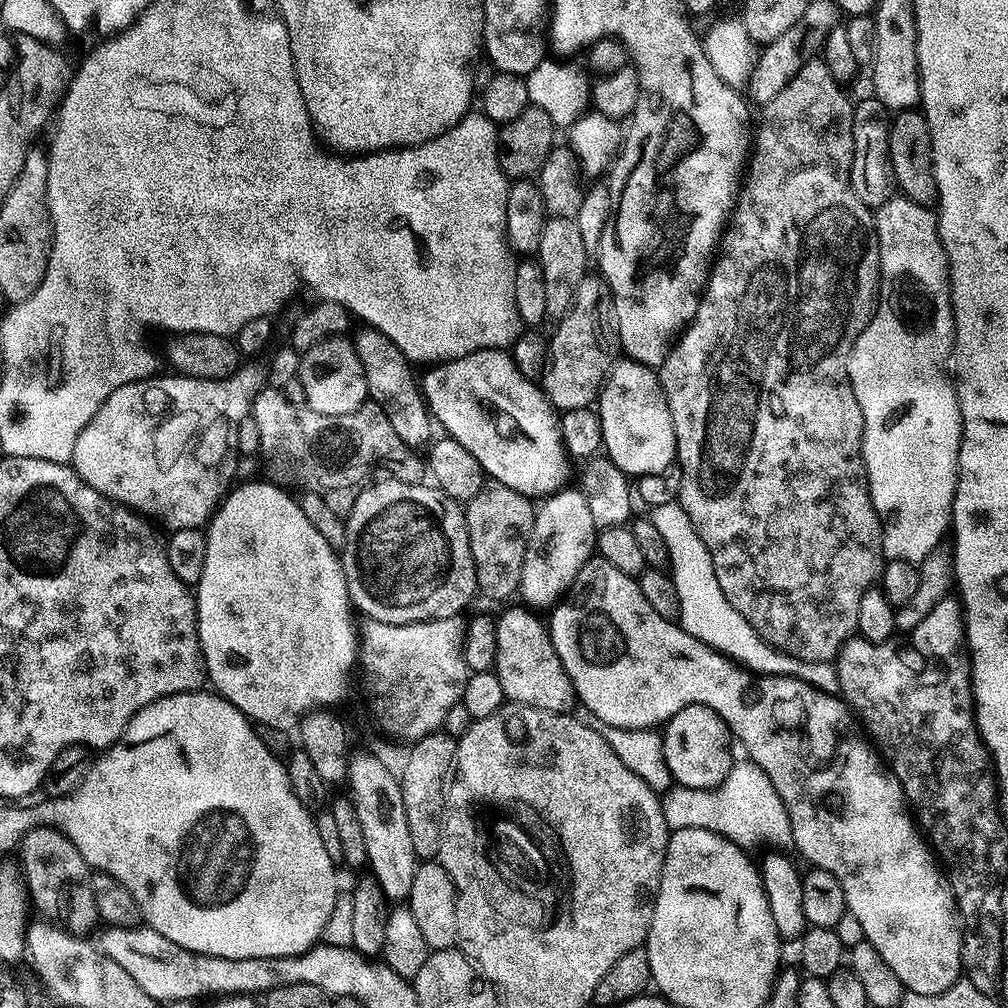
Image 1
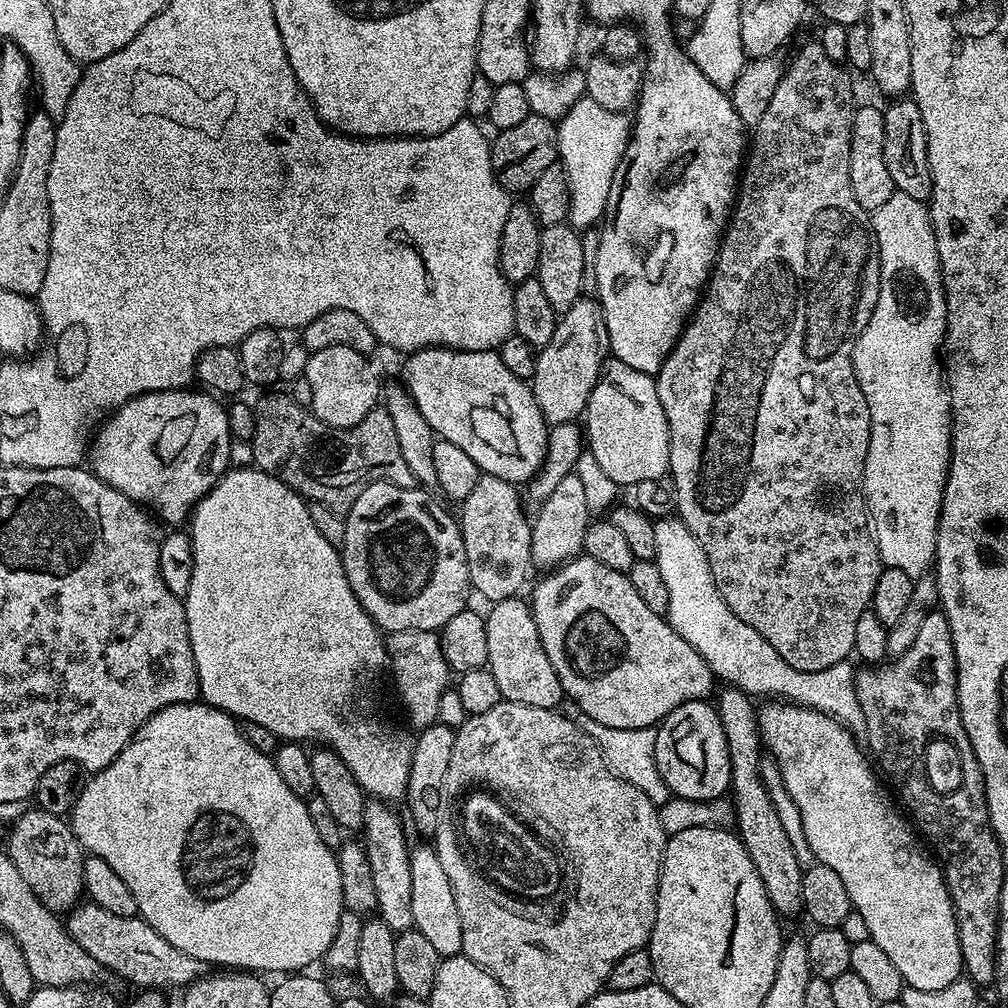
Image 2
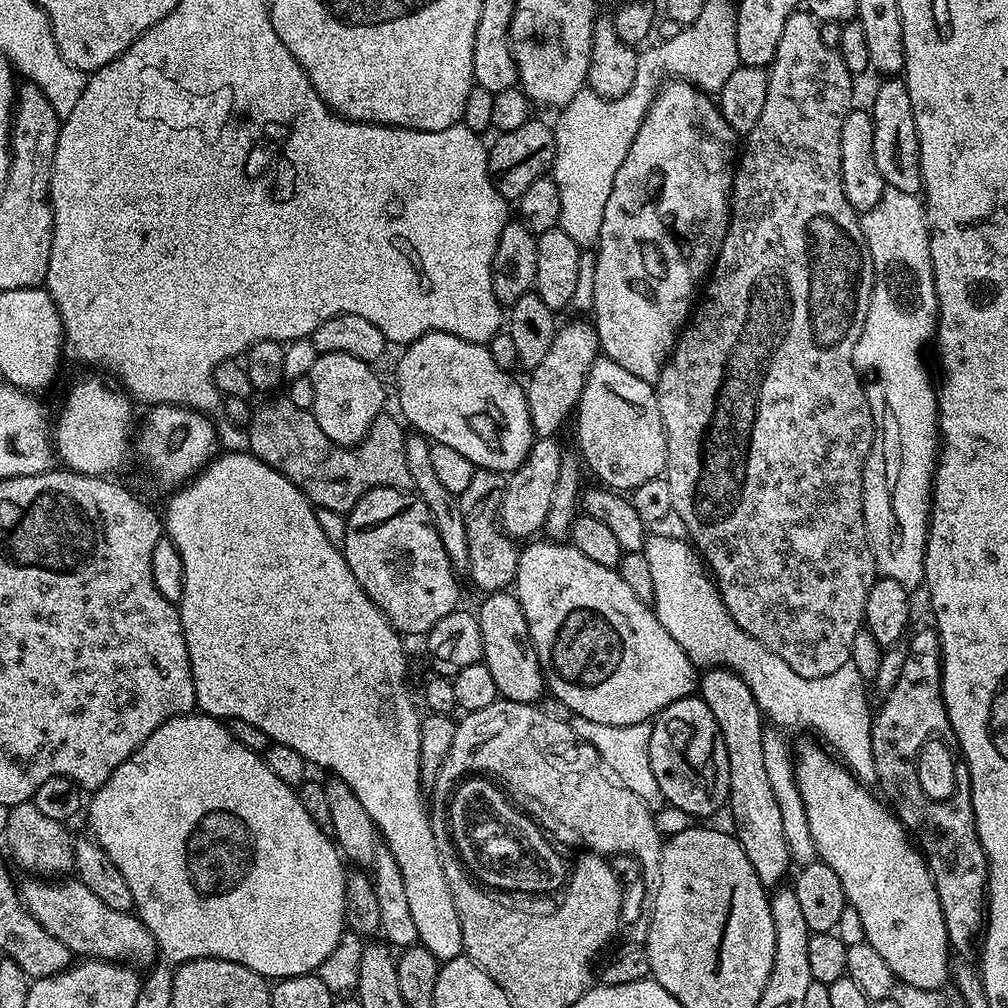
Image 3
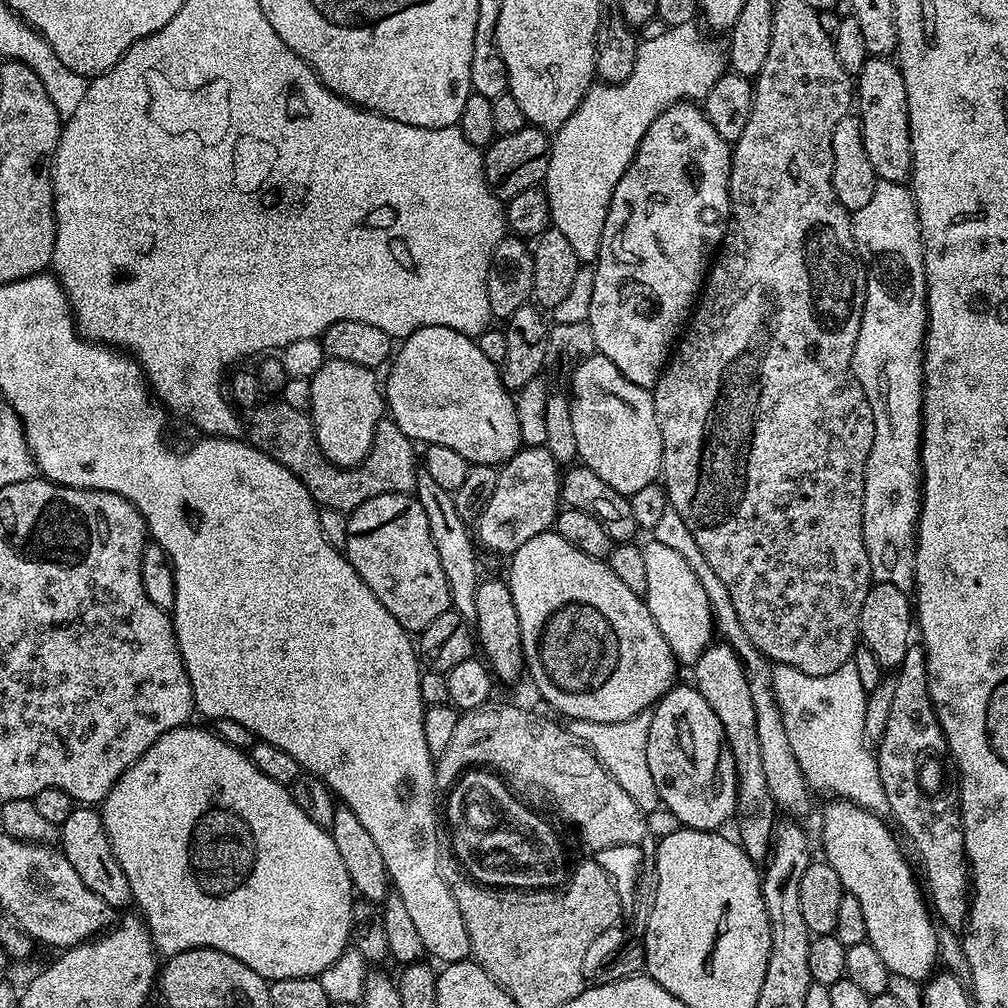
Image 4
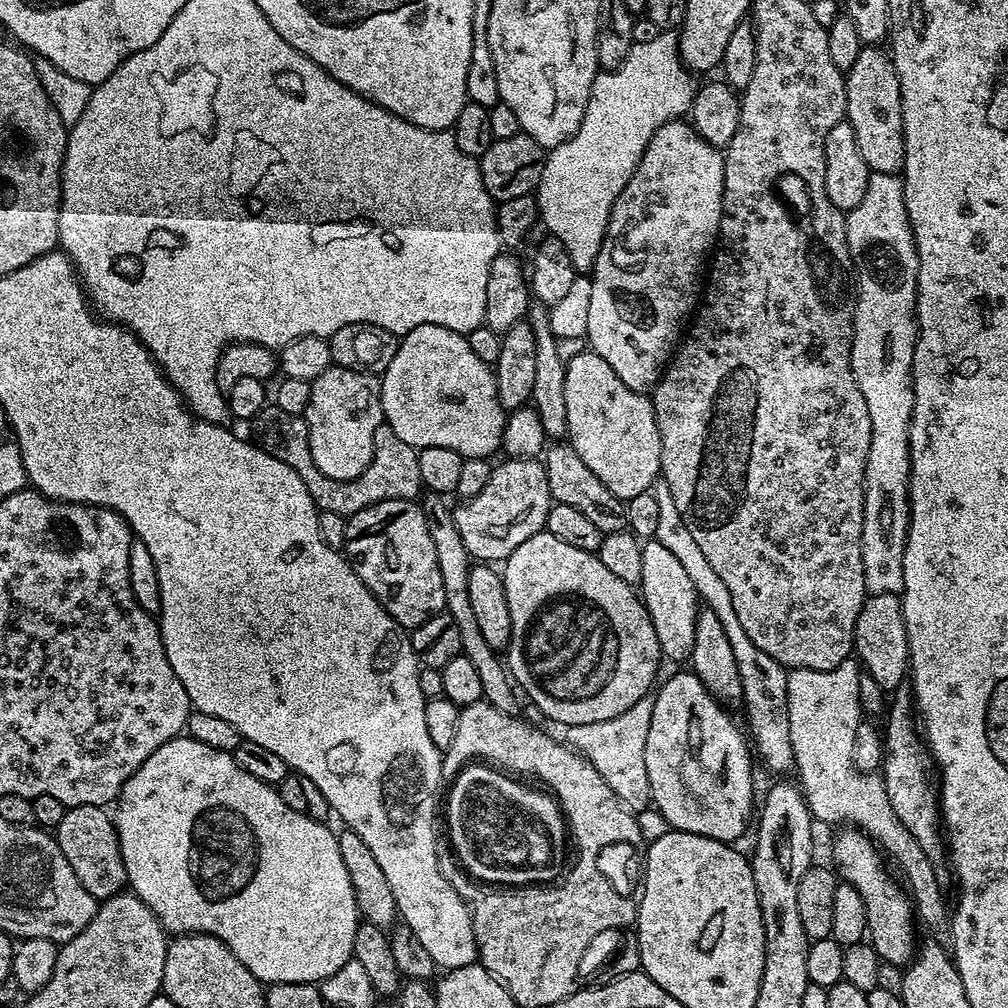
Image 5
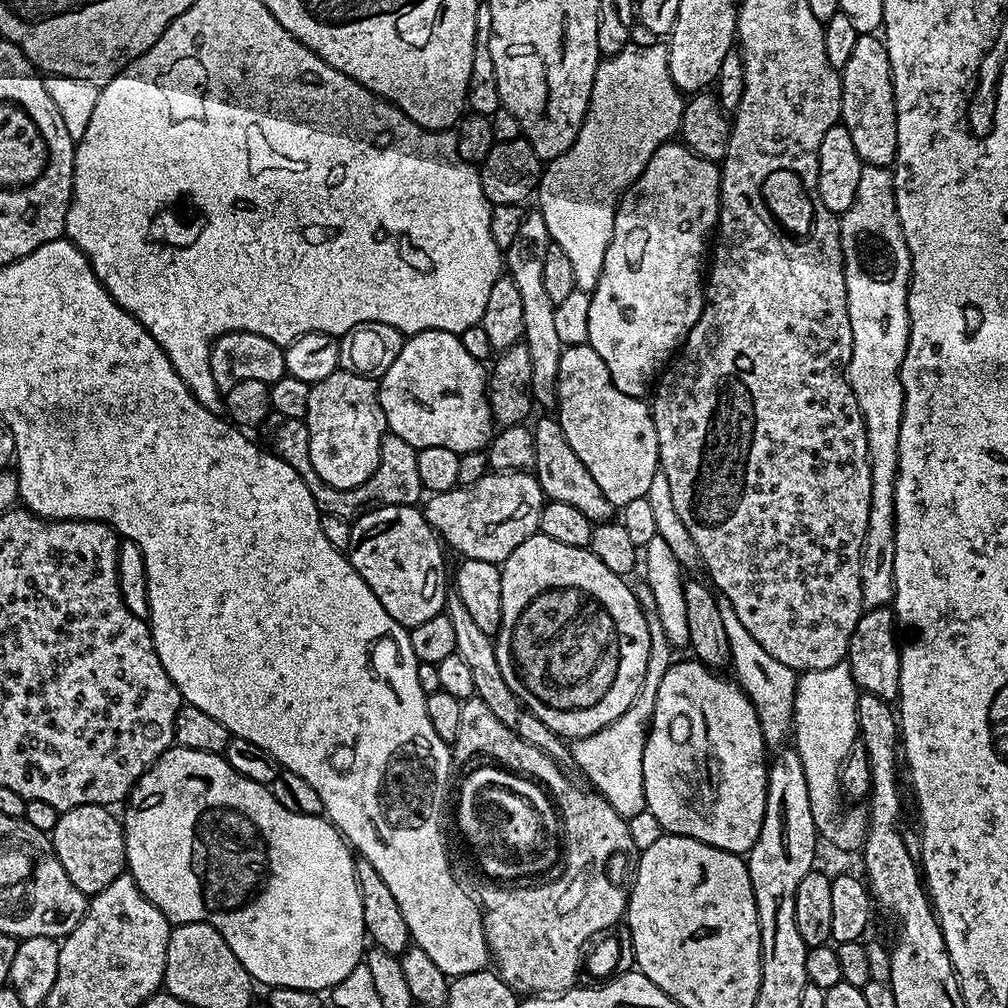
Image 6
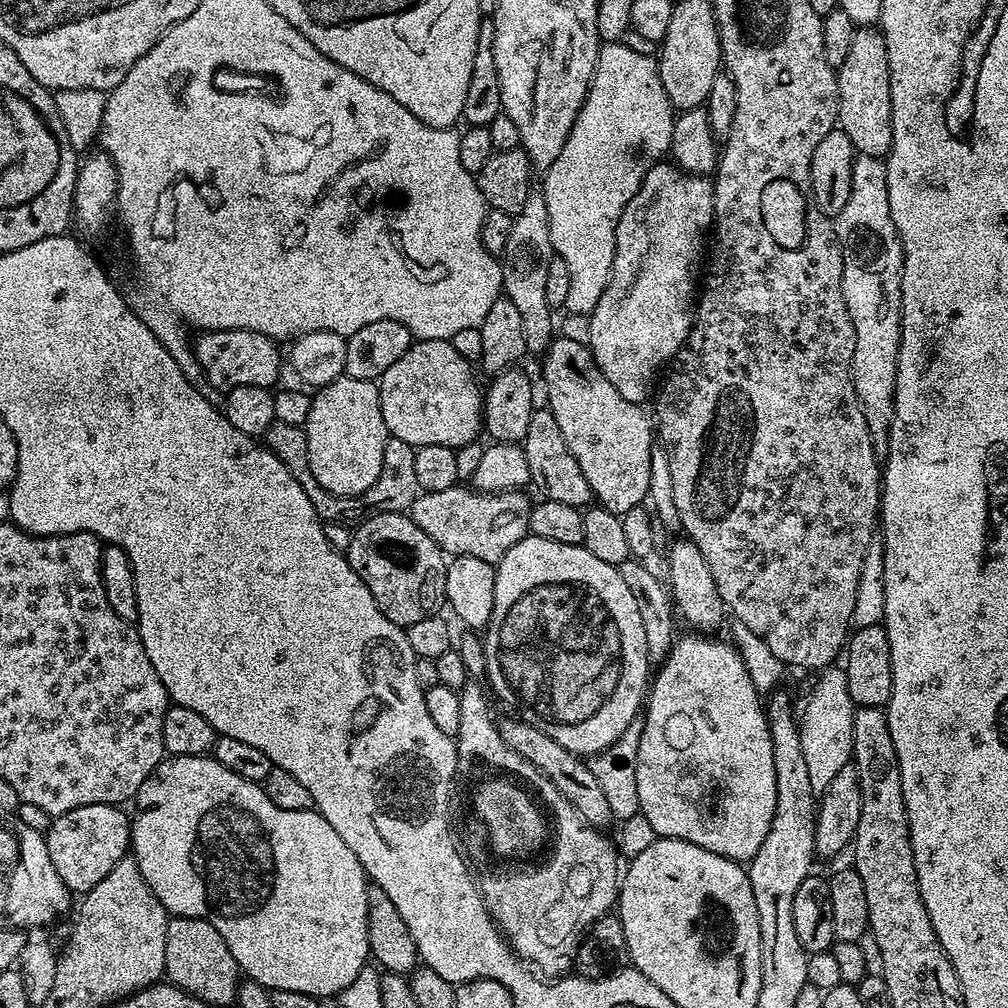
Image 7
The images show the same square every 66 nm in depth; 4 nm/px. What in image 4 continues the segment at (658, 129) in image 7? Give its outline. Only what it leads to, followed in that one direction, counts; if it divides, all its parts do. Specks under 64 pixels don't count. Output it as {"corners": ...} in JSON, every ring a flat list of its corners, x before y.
{"corners":[[695,23,674,26,673,28,665,27,663,30,660,30,664,32,658,33,657,36,652,36,649,40,641,39,636,46,634,70,630,70,630,78,626,78,626,82,622,82,621,84,606,84,603,82,593,83,592,87,589,88,588,93,582,98,578,110,574,110,574,114,562,127,558,128,553,135,551,141,551,154,548,158,547,174,544,179,544,189,547,194,547,200,550,202,553,227,565,235,570,246,574,246,574,254,581,262,595,261,596,256,600,252,602,230,606,226,606,214,608,213,608,207,610,206,610,198,614,194,614,186,618,186,622,174,626,174,626,170,630,166,630,162,634,158,634,154,638,150,638,146,642,142,646,130,650,130,650,122,654,122,654,118,658,118,658,114,662,114,672,104,703,101,705,94,710,90,710,86,714,86,714,82,718,82,718,78,723,76,726,71,725,49,721,47,721,45,719,48,718,45,711,44,696,27,697,25]]}

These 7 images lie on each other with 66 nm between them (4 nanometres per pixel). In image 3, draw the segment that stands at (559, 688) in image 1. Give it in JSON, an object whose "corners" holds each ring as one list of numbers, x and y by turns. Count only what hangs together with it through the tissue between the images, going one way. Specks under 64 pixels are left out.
{"corners":[[508,590,493,592,483,597,478,619,484,643,483,664,494,678,500,696,505,700,536,704,540,695,545,695,546,681,540,659,532,645,526,614,522,614,520,600]]}

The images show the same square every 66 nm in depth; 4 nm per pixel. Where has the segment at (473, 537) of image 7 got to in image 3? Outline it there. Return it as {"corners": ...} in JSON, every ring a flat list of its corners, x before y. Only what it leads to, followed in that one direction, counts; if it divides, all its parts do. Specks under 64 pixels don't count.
{"corners":[[540,438,533,443,528,457,518,466,516,471,507,477,504,485,504,501,500,504,499,521,505,532,513,538,532,536,540,532,550,512,554,490,561,469,564,448,556,445,552,438]]}

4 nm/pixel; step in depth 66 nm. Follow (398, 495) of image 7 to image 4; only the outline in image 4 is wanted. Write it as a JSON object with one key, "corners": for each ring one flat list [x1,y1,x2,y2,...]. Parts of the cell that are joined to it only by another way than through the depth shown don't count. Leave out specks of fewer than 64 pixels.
{"corners":[[276,398,273,404,264,403,257,403,251,409,249,416,252,417,247,417,247,439,258,450,274,458,274,462,293,472,321,509,350,514,358,506,362,506,362,502,378,498,378,494,408,494,415,489,418,452,412,449,415,448,412,439,402,434,402,430,390,418,378,422,368,457,354,468,340,468,322,454,316,441,316,432,312,428,312,417,308,412,294,410,294,406,286,406,280,398]]}

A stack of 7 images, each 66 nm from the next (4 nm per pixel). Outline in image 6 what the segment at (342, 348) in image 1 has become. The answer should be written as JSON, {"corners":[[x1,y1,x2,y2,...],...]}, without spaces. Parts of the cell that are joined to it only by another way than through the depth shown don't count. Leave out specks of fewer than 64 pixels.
{"corners":[[338,370,330,374,330,378,322,378,322,382,312,385,303,422,308,428,310,462,314,462,314,470,322,483,338,490,350,490,354,486,362,486,362,482,378,470,380,437,385,435,386,425,380,414,380,389,373,377]]}

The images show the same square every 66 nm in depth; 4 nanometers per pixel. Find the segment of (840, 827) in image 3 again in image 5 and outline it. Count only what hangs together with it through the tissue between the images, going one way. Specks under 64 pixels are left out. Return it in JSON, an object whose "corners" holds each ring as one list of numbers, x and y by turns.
{"corners":[[851,826,837,832,840,833,837,834,836,841,832,844,833,862,831,863,839,879,845,884,854,886,854,890,862,894,862,902,866,902,867,939,872,949,880,955,881,961,885,964,907,965,918,947,916,932,912,929,914,905,909,893,903,887,900,889,888,877,888,872,884,869,885,857,871,836]]}

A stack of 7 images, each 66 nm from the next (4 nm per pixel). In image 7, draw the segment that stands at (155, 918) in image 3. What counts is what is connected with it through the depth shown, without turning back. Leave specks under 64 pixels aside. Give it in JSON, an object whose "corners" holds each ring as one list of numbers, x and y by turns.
{"corners":[[211,755,168,756,161,760,160,765,150,774,150,778,146,778,146,782,142,782,142,786,134,798,134,805,135,804,137,816,133,815,130,820,130,852,131,855,135,856,138,862,138,868,142,870,142,878,146,878,146,886,150,886,154,898,158,898,158,902,162,902,162,906,172,916,198,918,199,916,207,917,209,914,212,914,208,912,224,912,224,916,215,917,214,923,217,930,224,935,226,946,230,946,230,954,234,954,236,965,240,967,241,973,243,973,247,979,254,980,257,984,262,984,269,990,298,990,298,994,310,994,317,998,325,998,324,996,336,998,339,997,342,990,346,990,346,986,350,986,350,982,354,982,354,978,358,978,358,970,362,970,369,963,368,890,370,881,368,877,365,876,364,867,358,862,354,850,350,850,350,846,346,846,346,842,342,842,342,838,338,838,338,833,334,830,334,826,330,826,330,822,326,822,326,818,322,818,319,812,315,810,310,812,303,812,302,810,282,810,282,806,274,806,274,802,270,802,270,798,266,798,266,794,261,785,250,782,238,774,234,774,234,770,226,770,226,766,222,766]]}

